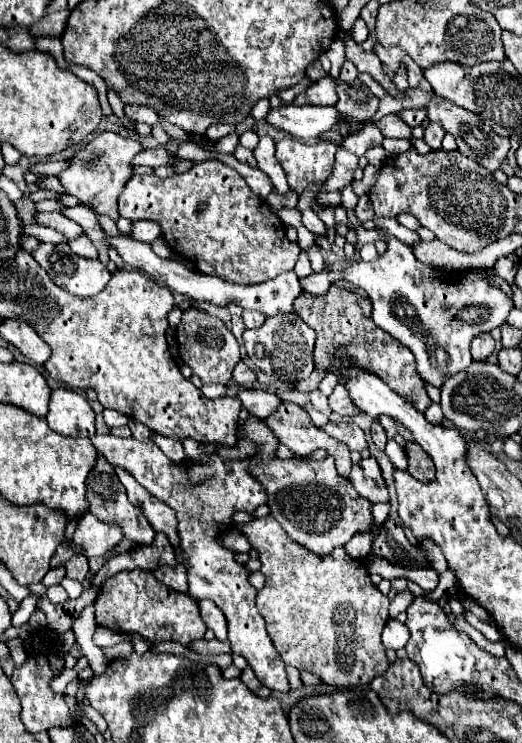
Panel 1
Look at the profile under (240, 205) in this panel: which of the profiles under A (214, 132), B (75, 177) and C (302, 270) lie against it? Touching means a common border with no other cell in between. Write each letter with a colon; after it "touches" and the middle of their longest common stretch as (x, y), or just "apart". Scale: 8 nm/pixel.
A: apart
B: touches (119, 196)
C: touches (296, 261)

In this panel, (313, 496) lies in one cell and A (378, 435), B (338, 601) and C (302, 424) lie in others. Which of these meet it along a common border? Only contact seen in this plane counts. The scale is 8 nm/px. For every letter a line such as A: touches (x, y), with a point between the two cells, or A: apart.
A: apart
B: touches (300, 543)
C: touches (336, 467)

